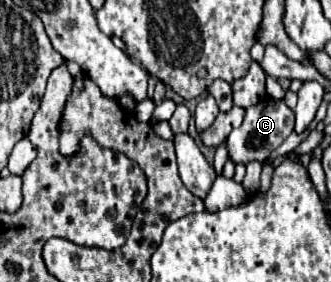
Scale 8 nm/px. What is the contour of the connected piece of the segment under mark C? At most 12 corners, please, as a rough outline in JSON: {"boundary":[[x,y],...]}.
{"boundary":[[267,98],[227,138],[235,164],[263,162],[291,132],[293,110]]}

